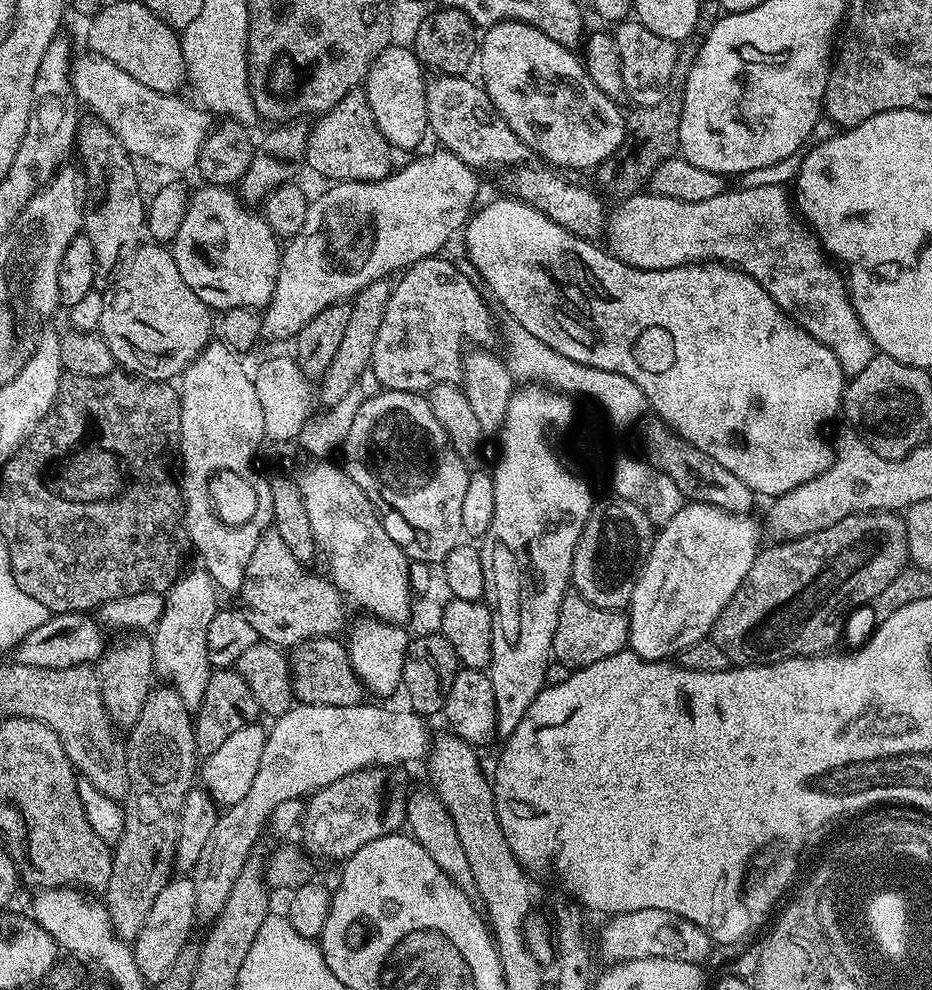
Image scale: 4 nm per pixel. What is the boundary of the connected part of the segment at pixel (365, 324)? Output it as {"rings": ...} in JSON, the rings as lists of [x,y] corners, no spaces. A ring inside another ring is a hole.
{"rings":[[[387,279],[375,280],[370,282],[370,286],[366,286],[361,292],[357,292],[354,299],[351,301],[352,309],[350,310],[350,319],[346,325],[342,337],[342,343],[338,345],[338,351],[334,354],[334,362],[330,362],[330,366],[324,371],[324,375],[319,377],[320,398],[318,400],[321,405],[327,406],[336,402],[342,402],[342,398],[346,398],[346,394],[350,394],[357,387],[356,384],[360,380],[360,375],[363,372],[369,371],[372,355],[374,354],[374,346],[378,342],[378,330],[382,330],[382,318],[386,318],[388,313],[388,303],[392,297],[393,285]]]}

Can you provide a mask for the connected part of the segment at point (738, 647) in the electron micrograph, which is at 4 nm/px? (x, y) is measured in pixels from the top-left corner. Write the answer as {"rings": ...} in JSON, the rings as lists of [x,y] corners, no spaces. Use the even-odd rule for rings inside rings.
{"rings":[[[865,512],[862,516],[842,518],[842,522],[834,522],[834,526],[826,526],[826,530],[806,534],[797,540],[776,542],[771,546],[773,548],[768,548],[768,546],[761,547],[760,551],[756,553],[754,566],[750,566],[750,574],[746,574],[742,586],[738,586],[734,598],[730,598],[730,602],[726,602],[722,614],[716,620],[716,625],[712,627],[710,633],[711,640],[718,646],[722,646],[722,650],[726,650],[729,661],[736,666],[773,664],[795,656],[818,656],[835,649],[832,647],[839,642],[840,635],[844,632],[844,623],[847,622],[848,615],[855,610],[856,604],[871,605],[874,597],[882,594],[882,590],[886,590],[886,586],[890,586],[890,582],[894,582],[894,578],[898,578],[900,571],[909,567],[910,564],[904,518],[903,515],[894,512]]]}

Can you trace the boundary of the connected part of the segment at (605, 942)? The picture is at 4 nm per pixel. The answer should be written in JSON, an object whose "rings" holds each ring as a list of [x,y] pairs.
{"rings":[[[643,908],[642,910],[634,910],[633,912],[618,912],[609,920],[612,921],[600,932],[600,952],[598,948],[599,959],[601,956],[606,962],[605,965],[608,966],[625,964],[631,960],[641,960],[642,958],[650,958],[651,956],[674,958],[678,962],[690,962],[691,964],[703,965],[711,954],[714,945],[714,942],[706,934],[706,930],[694,926],[694,922],[690,922],[690,918],[682,918],[670,910]]]}

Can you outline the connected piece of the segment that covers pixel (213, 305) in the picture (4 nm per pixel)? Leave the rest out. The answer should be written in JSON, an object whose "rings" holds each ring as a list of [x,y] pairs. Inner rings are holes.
{"rings":[[[204,184],[191,193],[186,218],[182,218],[178,234],[170,241],[170,251],[174,266],[178,266],[178,274],[182,274],[186,286],[190,286],[208,308],[226,313],[235,308],[263,310],[268,307],[278,282],[282,244],[263,215],[245,204],[231,187]]]}

